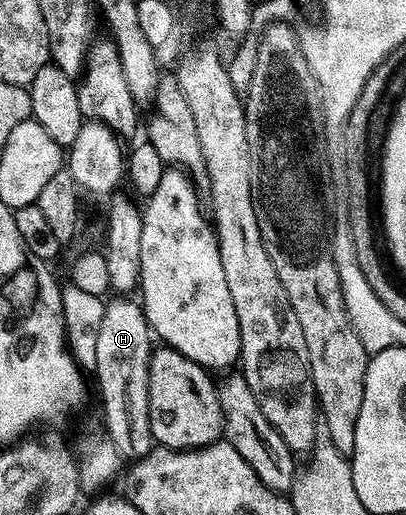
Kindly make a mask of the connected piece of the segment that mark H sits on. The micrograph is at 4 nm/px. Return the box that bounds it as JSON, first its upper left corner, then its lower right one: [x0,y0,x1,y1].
[94,294,154,461]

